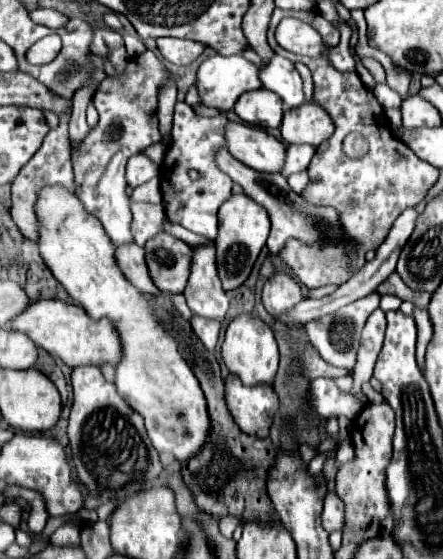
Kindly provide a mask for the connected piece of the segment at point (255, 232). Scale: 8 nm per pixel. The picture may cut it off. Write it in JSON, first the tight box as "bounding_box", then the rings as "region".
{"bounding_box":[216,193,270,291],"region":[[[234,193],[228,201],[224,201],[218,217],[220,217],[220,229],[216,237],[218,275],[222,281],[222,287],[230,291],[240,287],[248,279],[260,249],[266,245],[266,239],[270,233],[270,217],[266,209],[262,209],[262,205],[254,203],[254,199],[246,197],[244,193]]]}

